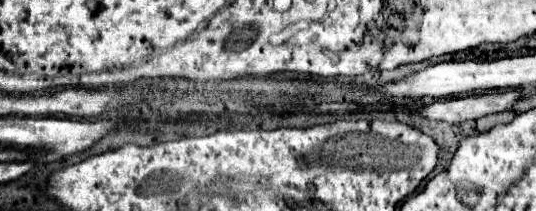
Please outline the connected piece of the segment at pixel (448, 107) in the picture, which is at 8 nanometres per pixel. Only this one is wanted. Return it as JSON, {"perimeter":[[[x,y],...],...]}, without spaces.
{"perimeter":[[[486,93],[486,95],[474,95],[474,97],[456,97],[438,101],[432,105],[424,105],[420,109],[420,115],[428,119],[448,121],[448,123],[460,123],[468,119],[478,119],[490,113],[500,113],[504,109],[510,109],[512,103],[518,99],[518,93]]]}

